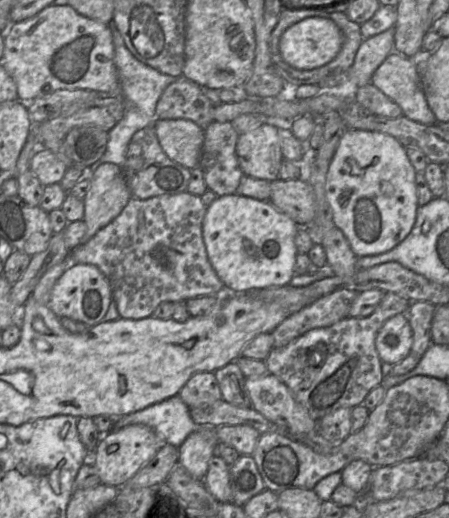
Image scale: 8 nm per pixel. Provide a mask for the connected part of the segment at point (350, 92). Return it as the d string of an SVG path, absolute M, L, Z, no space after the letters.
M394 27L363 39L353 64L347 71L347 80L322 91L336 97L355 97L358 88L371 83L375 70L394 51Z

